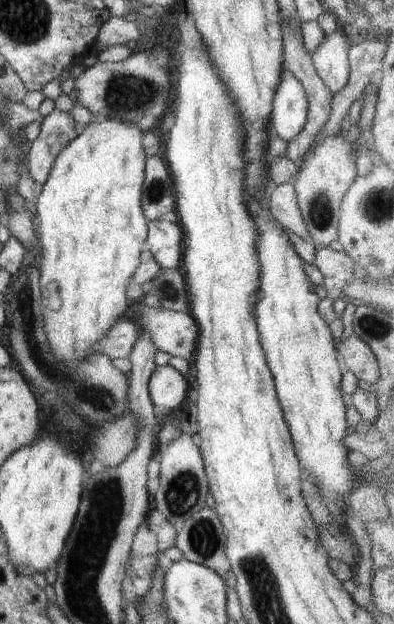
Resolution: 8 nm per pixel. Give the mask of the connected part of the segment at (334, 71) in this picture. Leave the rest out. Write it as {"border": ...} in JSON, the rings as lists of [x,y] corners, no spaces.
{"border":[[[336,30],[329,35],[325,34],[317,51],[310,55],[317,75],[332,95],[344,89],[349,81],[348,52],[350,45],[347,33]]]}

